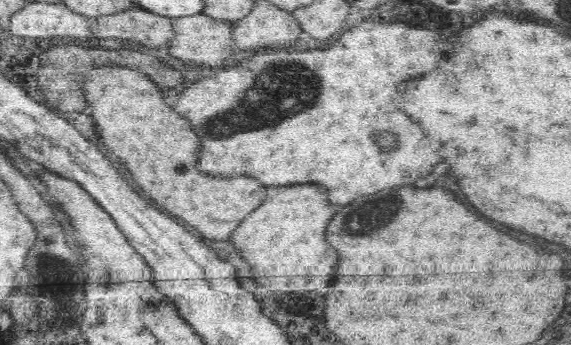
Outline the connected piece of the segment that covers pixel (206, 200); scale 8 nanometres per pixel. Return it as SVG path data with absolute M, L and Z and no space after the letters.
M102 66L94 70L94 79L88 81L86 87L86 99L88 105L94 109L92 119L96 121L96 133L104 141L104 145L126 165L126 169L132 173L136 183L164 209L168 209L170 215L180 217L188 221L192 227L196 227L204 237L226 241L234 229L242 223L242 219L258 209L262 201L266 201L268 187L262 185L258 179L252 177L210 177L202 175L196 169L202 145L198 141L198 135L192 131L190 121L186 121L182 115L178 115L171 106L165 103L160 87L152 83L146 75L124 66Z

